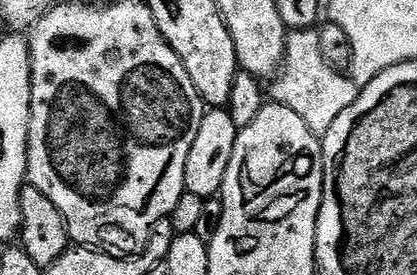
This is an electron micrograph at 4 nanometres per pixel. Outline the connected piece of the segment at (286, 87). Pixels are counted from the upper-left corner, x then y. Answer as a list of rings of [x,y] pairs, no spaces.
[[[291,31],[286,38],[286,58],[277,76],[273,77],[268,96],[273,103],[282,104],[288,110],[296,110],[300,118],[316,137],[323,137],[327,130],[356,102],[360,88],[345,72],[338,72],[320,54],[320,38],[317,31]]]

